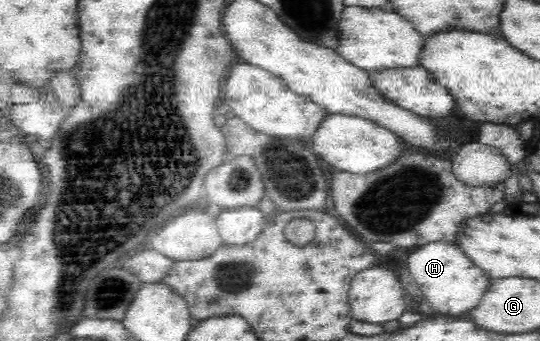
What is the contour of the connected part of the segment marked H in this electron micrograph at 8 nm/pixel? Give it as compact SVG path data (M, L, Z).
M428 242L417 247L409 254L406 268L419 286L424 300L433 308L434 314L466 315L480 301L481 294L491 281L488 274L475 266L455 242Z

